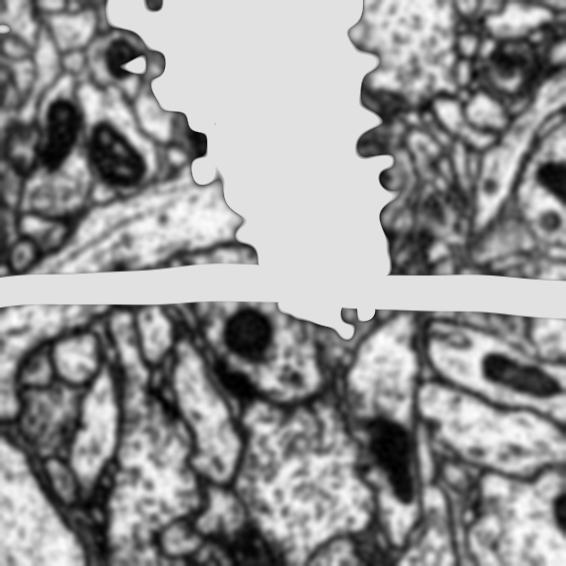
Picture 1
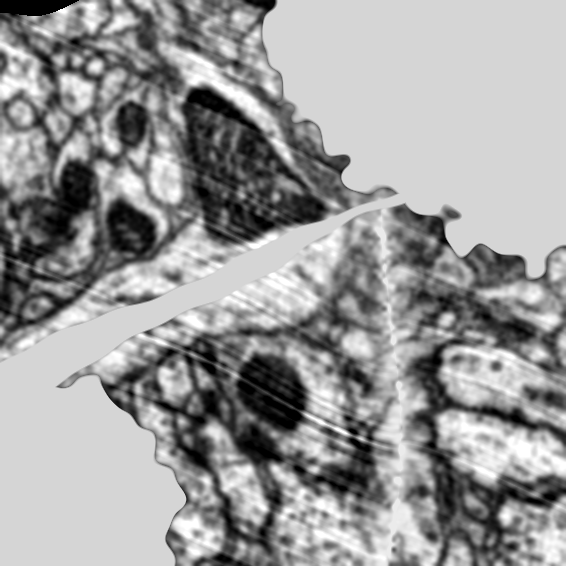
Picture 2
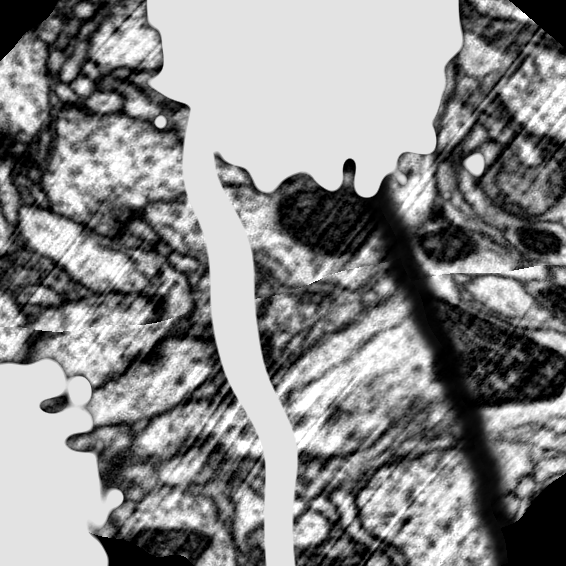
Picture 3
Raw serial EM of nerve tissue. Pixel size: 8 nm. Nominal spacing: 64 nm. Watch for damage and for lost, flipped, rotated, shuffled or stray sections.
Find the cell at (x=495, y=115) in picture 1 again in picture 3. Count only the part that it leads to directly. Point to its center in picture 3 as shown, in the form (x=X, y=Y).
(x=308, y=529)

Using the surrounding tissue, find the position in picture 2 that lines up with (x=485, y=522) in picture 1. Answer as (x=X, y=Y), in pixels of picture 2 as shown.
(x=511, y=556)

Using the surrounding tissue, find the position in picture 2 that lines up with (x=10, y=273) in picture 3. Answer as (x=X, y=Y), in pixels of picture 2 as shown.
(x=474, y=537)

